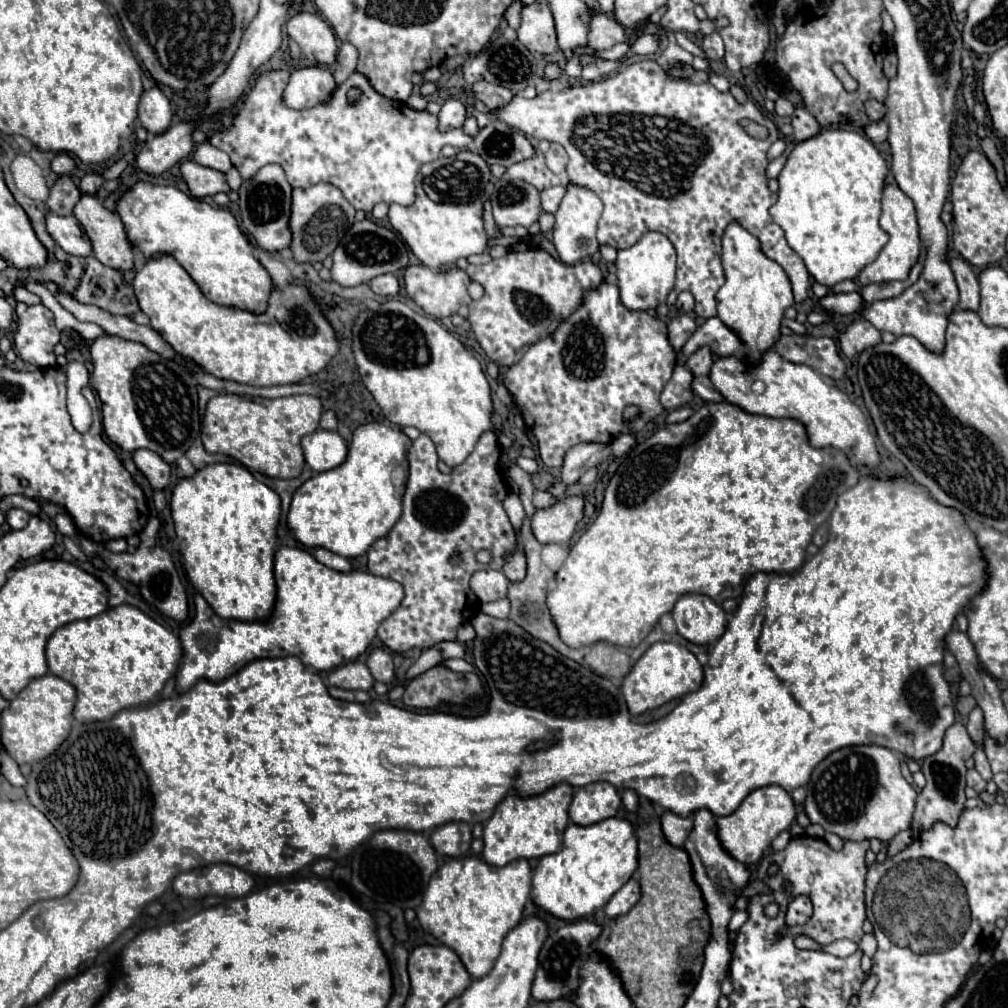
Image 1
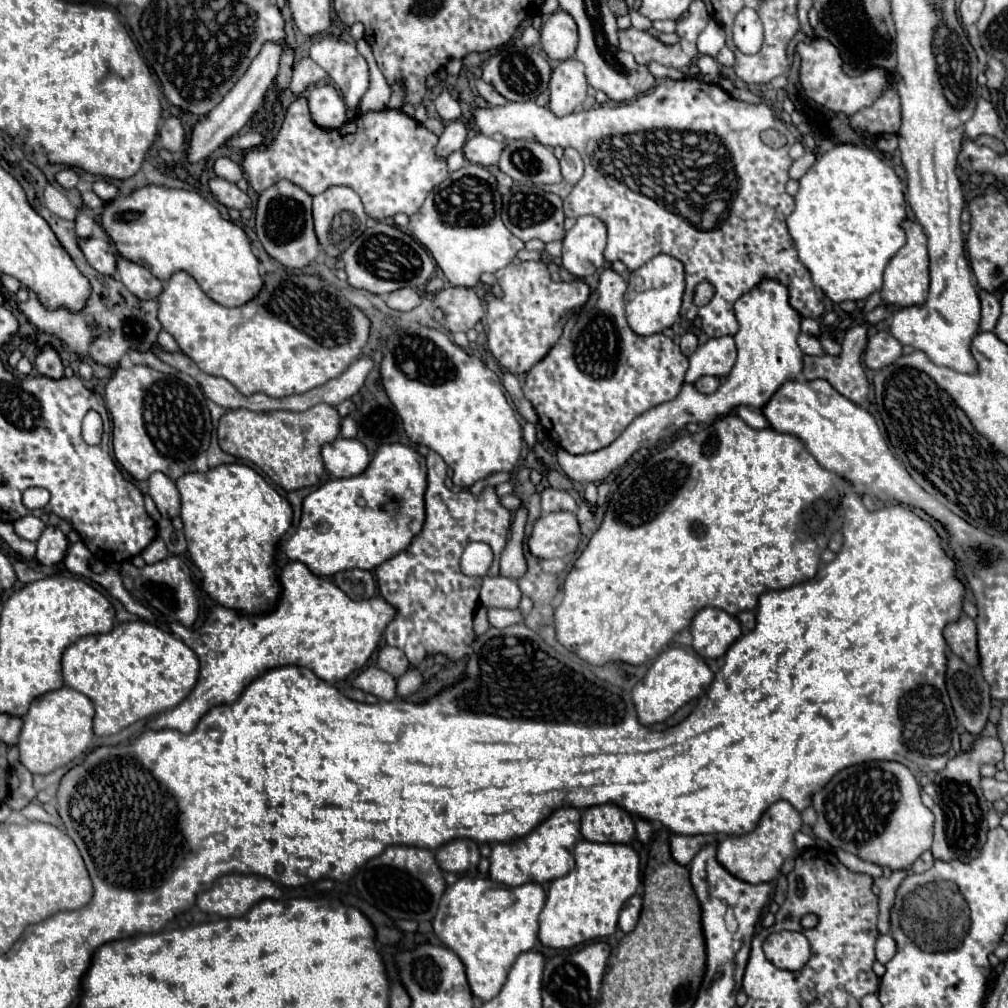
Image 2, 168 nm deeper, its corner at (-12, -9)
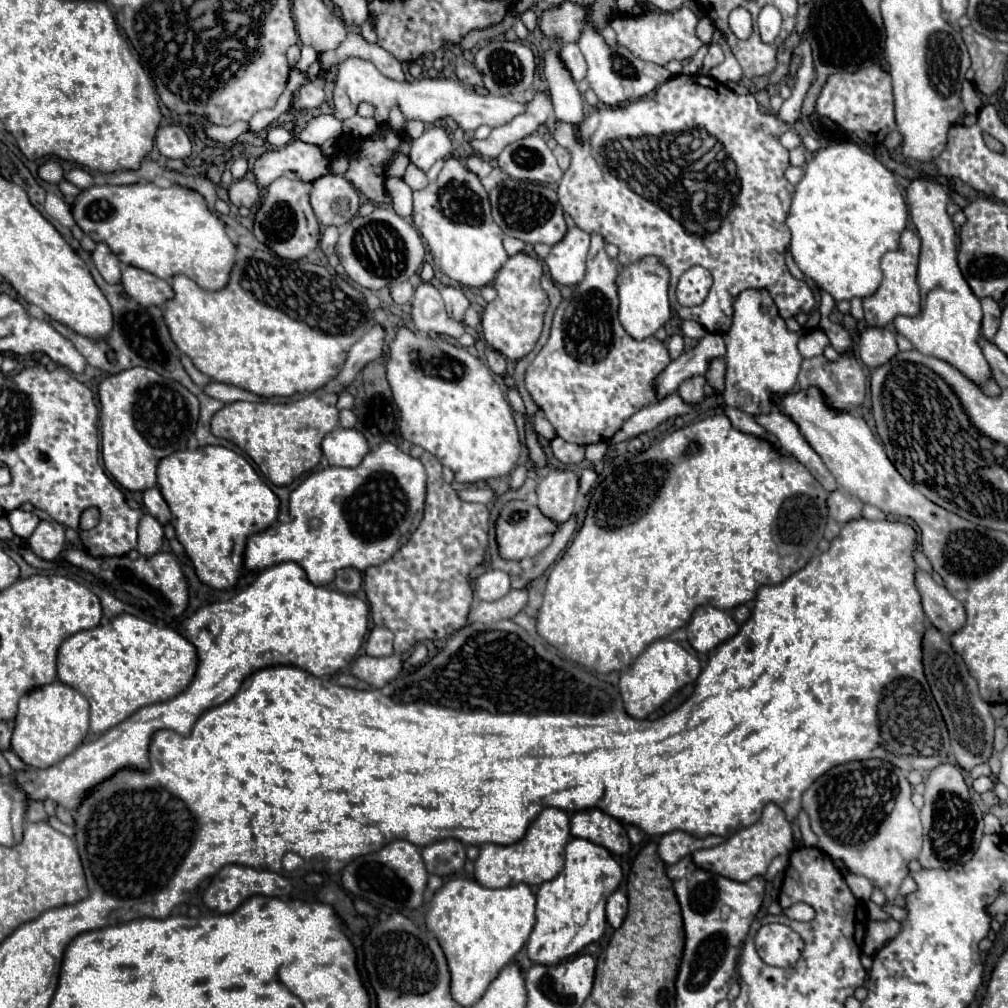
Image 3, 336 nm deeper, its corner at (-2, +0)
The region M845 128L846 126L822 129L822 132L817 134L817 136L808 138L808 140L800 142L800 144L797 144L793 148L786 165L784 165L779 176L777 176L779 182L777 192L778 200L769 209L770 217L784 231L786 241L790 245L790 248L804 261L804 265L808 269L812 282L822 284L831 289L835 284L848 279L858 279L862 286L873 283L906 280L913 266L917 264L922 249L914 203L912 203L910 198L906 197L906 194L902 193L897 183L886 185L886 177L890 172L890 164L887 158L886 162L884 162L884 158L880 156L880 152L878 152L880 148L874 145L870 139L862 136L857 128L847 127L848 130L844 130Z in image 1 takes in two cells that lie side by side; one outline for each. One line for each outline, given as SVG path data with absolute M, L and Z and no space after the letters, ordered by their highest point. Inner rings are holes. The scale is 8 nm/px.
M846 126L822 129L820 134L793 148L779 176L778 200L769 209L770 217L784 231L790 248L802 258L812 282L831 289L848 279L857 279L860 271L874 262L886 245L889 234L880 227L882 193L890 164L880 156L880 148L862 136L857 128Z
M897 183L885 185L882 193L879 223L880 227L889 234L889 239L882 250L880 250L880 253L878 253L878 257L874 259L874 262L865 266L860 271L859 276L857 276L862 286L873 283L902 281L908 278L913 266L919 260L922 249L916 218L914 203L912 203L910 198L906 197L906 194L902 193Z

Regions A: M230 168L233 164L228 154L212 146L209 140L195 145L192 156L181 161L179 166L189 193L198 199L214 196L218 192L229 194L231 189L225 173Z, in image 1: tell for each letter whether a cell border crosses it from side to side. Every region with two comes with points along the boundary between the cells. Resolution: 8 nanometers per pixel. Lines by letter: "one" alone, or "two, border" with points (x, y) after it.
A: two, border (191, 156), (198, 163), (224, 173)

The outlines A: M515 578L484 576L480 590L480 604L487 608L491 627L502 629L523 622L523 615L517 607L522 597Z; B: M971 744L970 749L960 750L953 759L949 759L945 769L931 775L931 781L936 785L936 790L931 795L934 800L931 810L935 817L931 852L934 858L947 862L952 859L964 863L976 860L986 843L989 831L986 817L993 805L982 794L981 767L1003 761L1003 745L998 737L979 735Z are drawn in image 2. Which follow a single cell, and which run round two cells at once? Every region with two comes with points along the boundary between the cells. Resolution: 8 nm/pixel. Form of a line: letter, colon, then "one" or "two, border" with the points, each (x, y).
A: two, border (487, 608), (502, 608), (516, 609)
B: one

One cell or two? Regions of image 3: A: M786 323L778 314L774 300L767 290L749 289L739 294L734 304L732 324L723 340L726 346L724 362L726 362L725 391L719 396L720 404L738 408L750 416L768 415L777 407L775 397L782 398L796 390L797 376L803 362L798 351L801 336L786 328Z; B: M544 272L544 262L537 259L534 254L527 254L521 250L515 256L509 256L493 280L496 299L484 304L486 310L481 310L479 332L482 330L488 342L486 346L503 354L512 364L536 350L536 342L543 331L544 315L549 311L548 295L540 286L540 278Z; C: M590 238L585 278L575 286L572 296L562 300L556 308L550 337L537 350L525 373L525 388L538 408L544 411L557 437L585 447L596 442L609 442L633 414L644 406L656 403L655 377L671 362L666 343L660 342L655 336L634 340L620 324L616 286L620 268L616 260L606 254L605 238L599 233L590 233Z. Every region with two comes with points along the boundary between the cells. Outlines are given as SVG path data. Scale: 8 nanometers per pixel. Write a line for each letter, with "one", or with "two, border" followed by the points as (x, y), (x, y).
A: one
B: one
C: one

